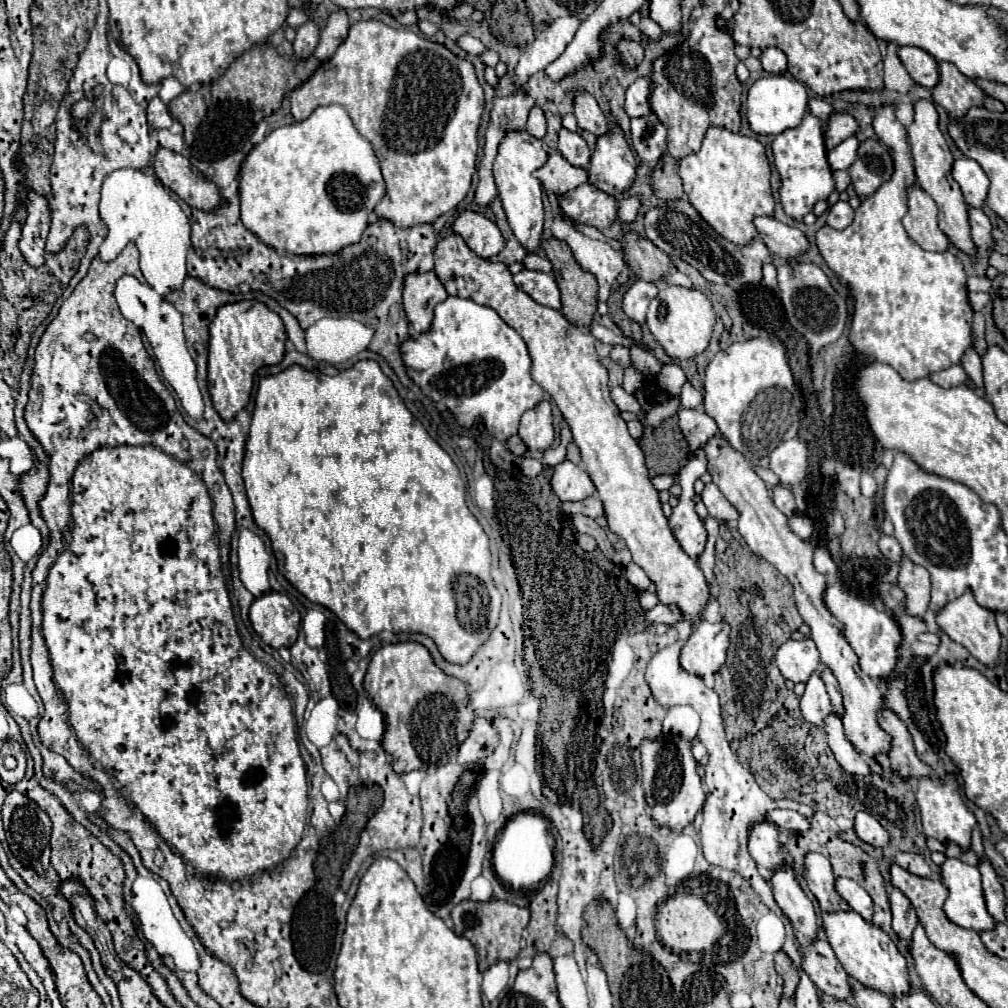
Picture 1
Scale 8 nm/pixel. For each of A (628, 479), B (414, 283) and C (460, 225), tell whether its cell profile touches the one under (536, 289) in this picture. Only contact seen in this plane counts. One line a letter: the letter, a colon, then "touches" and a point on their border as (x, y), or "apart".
A: touches (532, 297)
B: apart
C: apart

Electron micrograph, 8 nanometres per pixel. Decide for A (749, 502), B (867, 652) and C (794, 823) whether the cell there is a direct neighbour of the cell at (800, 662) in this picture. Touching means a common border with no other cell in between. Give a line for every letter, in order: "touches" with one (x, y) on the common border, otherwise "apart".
A: touches (817, 650)
B: apart
C: apart

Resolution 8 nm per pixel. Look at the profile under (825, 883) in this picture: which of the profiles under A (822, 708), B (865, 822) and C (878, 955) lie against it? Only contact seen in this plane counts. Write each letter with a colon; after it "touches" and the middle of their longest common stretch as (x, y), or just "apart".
A: apart
B: apart
C: touches (835, 911)

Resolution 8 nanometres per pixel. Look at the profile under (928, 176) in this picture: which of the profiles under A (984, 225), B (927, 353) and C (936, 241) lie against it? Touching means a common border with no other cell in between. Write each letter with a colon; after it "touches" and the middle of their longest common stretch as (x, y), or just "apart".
A: touches (970, 228)
B: touches (911, 156)
C: touches (937, 211)

